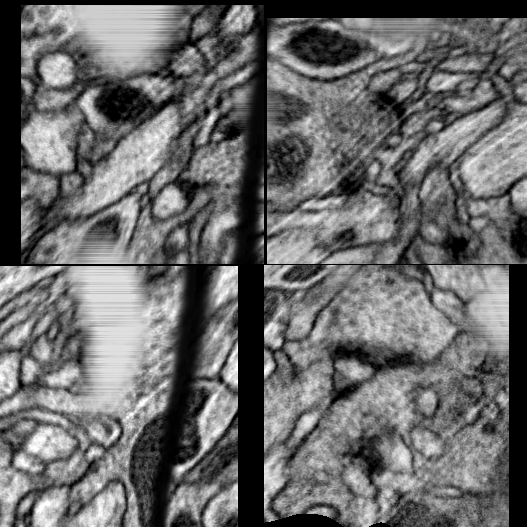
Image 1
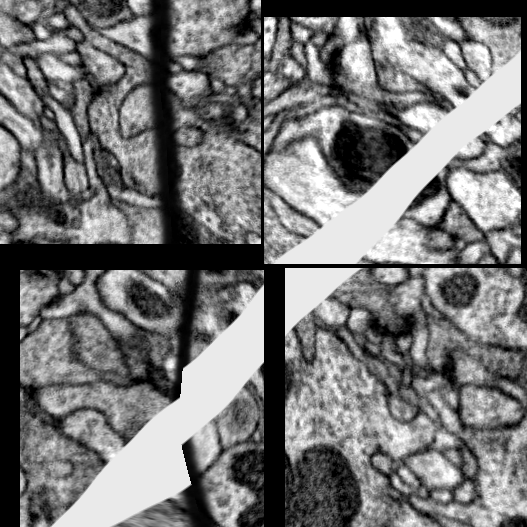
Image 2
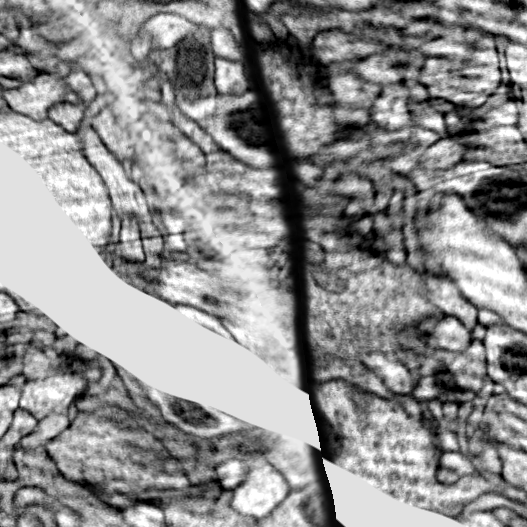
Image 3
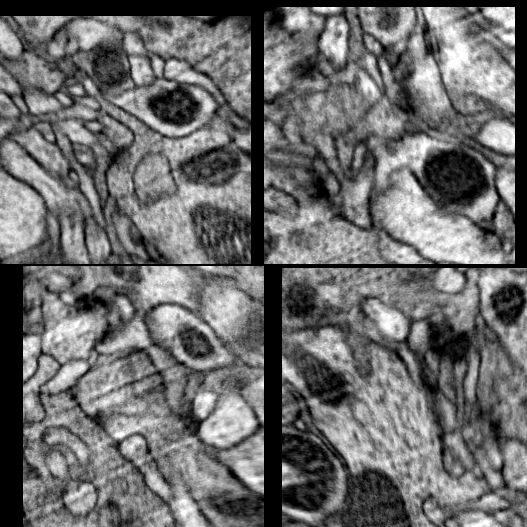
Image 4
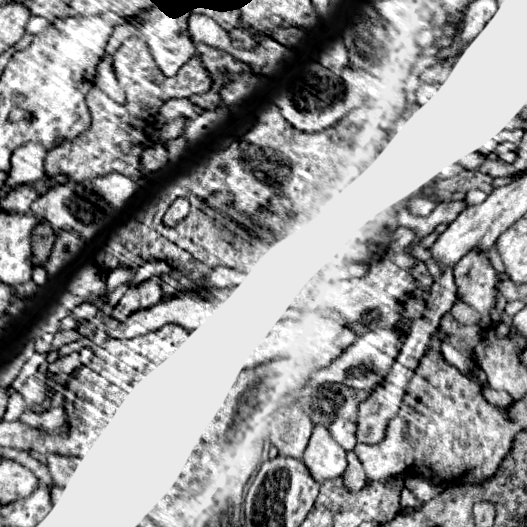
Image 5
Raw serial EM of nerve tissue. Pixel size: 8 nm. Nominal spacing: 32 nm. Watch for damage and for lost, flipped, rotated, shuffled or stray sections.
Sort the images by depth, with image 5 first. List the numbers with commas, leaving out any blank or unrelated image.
5, 1, 3, 4, 2

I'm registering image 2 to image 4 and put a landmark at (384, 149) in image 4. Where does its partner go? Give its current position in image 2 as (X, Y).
(292, 121)

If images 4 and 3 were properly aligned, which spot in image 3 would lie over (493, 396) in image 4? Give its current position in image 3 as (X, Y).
(497, 425)

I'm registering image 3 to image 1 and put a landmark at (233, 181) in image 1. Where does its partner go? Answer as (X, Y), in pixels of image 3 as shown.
(373, 319)

